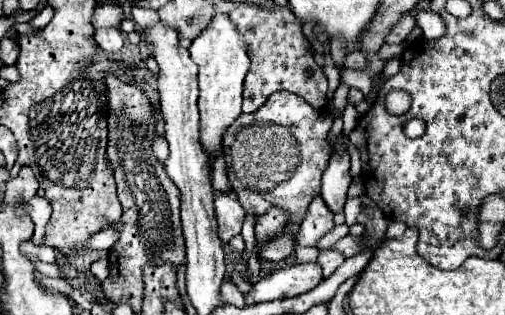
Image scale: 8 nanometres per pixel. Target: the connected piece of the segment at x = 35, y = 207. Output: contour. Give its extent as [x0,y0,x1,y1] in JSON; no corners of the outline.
[27,198,51,244]

